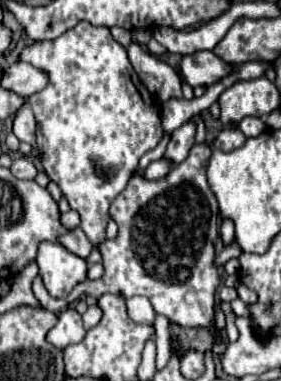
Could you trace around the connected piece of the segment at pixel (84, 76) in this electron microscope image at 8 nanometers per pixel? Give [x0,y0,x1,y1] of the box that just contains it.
[20,22,162,244]

